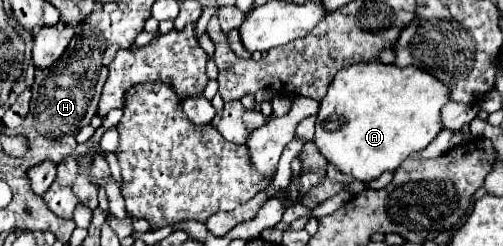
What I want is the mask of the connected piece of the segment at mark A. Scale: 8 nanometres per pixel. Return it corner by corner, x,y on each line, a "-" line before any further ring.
382,62
352,64
348,68
342,68
334,76
328,94
320,102
314,142
320,148
322,156
328,162
332,162
340,172
360,182
370,182
386,170
394,172
408,156
424,150
440,134
440,130
444,128
440,110
448,100
450,100
448,86
420,68
414,66
398,68
394,64
382,64

